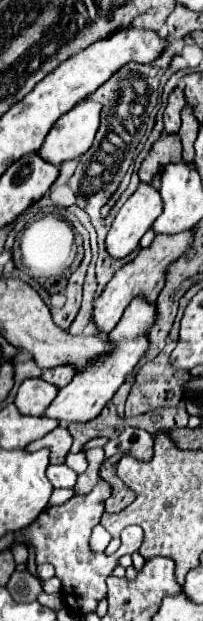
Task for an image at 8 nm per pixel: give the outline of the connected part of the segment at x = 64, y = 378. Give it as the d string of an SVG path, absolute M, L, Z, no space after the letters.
M136 296L130 302L130 306L126 308L126 312L122 314L122 318L116 324L116 328L112 332L108 332L108 340L112 342L110 344L112 346L110 352L104 352L104 354L96 356L94 360L90 360L88 366L82 372L78 372L78 374L76 374L76 370L70 364L44 370L42 378L48 380L50 384L60 386L58 396L54 398L54 402L50 404L50 408L44 414L50 416L50 418L58 418L60 424L66 424L66 422L88 422L88 420L96 418L102 412L104 404L116 394L116 390L124 384L126 376L136 368L140 358L146 354L146 350L150 346L148 330L154 326L156 314L158 314L158 308L156 308L154 302L144 300L144 296Z

